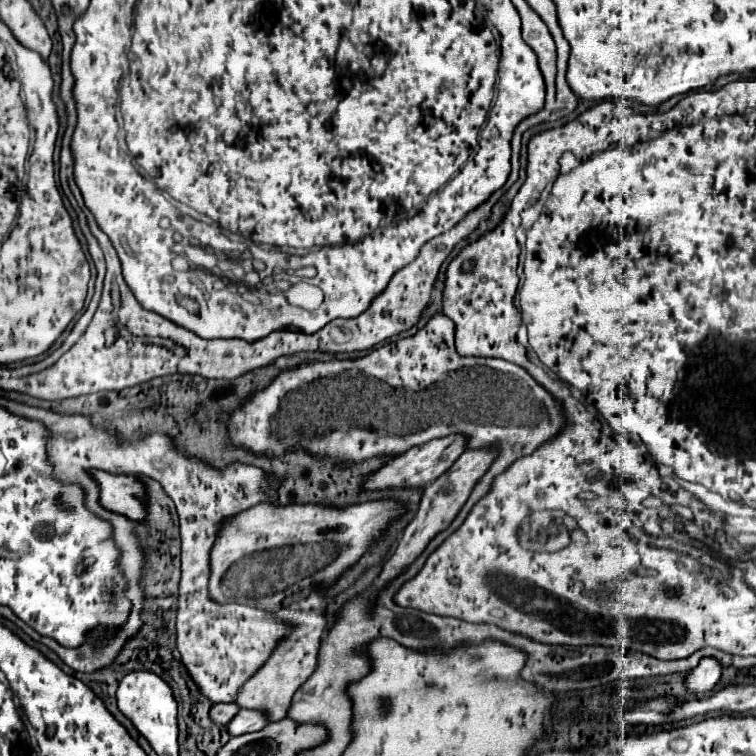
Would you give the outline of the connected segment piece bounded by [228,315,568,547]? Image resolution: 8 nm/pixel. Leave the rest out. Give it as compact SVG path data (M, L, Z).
M436 315L434 319L428 321L426 327L422 327L414 337L410 339L402 339L402 341L396 341L396 343L388 343L386 347L382 349L374 349L370 355L362 357L362 359L356 359L356 361L338 361L338 359L330 359L328 363L314 363L314 365L302 365L298 367L296 371L284 371L280 373L274 383L270 383L264 391L260 391L258 395L254 395L240 411L236 411L230 421L228 421L228 437L232 441L232 445L242 445L254 453L266 453L266 455L278 455L278 453L284 453L286 449L290 447L302 447L302 449L308 449L320 457L328 455L336 461L342 461L342 463L350 463L350 461L362 461L362 459L370 459L370 457L376 457L376 455L388 455L388 453L404 453L408 451L410 447L414 445L422 445L422 443L428 443L436 437L446 437L450 433L464 433L470 437L470 443L468 447L474 449L474 447L498 447L502 455L498 455L498 459L494 461L494 467L490 467L490 473L486 473L482 477L482 483L478 483L478 487L474 487L470 499L466 501L466 505L462 507L462 511L458 513L458 519L452 523L450 529L442 531L442 535L438 535L430 545L432 547L440 547L454 531L454 525L460 527L462 521L468 517L468 513L472 511L472 507L478 503L478 499L482 499L482 495L488 495L490 489L492 489L492 483L494 479L504 473L516 459L522 459L526 455L532 455L532 451L540 449L544 443L548 443L550 439L554 439L556 435L560 435L564 429L568 427L568 417L566 417L566 411L562 411L562 405L558 399L554 399L554 395L544 389L536 379L532 379L532 375L510 363L510 361L504 361L504 359L482 359L482 357L462 357L458 355L456 347L454 347L454 323L446 317L446 315Z

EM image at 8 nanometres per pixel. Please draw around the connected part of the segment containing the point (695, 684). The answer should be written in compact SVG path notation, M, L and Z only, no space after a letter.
M704 657L700 665L688 673L686 685L694 693L710 691L720 681L720 675L722 675L722 665L714 657Z

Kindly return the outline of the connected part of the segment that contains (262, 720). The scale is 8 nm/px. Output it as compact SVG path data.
M240 709L236 717L228 723L228 731L232 737L242 735L242 733L252 733L260 731L270 723L270 717L262 709Z

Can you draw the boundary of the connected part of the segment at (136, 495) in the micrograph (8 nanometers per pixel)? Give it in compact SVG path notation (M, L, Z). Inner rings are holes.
M94 471L94 479L102 487L102 507L122 513L128 519L142 523L146 519L146 485L134 475L110 475Z

